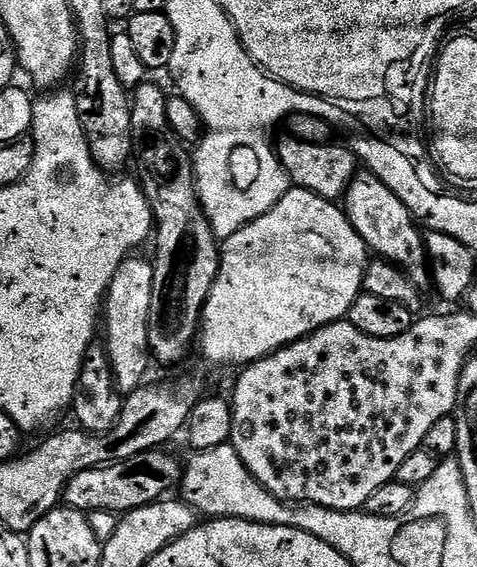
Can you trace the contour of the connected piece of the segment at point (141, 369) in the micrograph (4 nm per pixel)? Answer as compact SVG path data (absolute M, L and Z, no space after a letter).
M132 254L119 263L105 301L105 349L115 376L115 387L120 393L135 392L144 387L147 371L153 365L149 346L149 306L153 306L153 274L155 265Z

